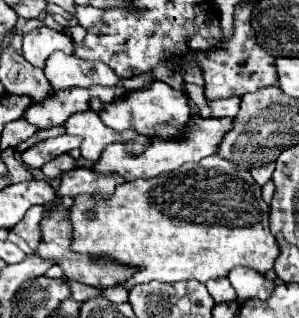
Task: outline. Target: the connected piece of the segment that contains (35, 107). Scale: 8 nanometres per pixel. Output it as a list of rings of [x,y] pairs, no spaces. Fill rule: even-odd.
[[[91,86],[91,88],[65,88],[55,90],[55,94],[49,98],[49,102],[31,104],[23,118],[33,124],[35,128],[43,130],[49,126],[61,126],[65,118],[69,118],[75,112],[89,110],[89,100],[99,98],[103,102],[111,102],[113,98],[125,94],[123,86],[105,88],[105,86]]]

